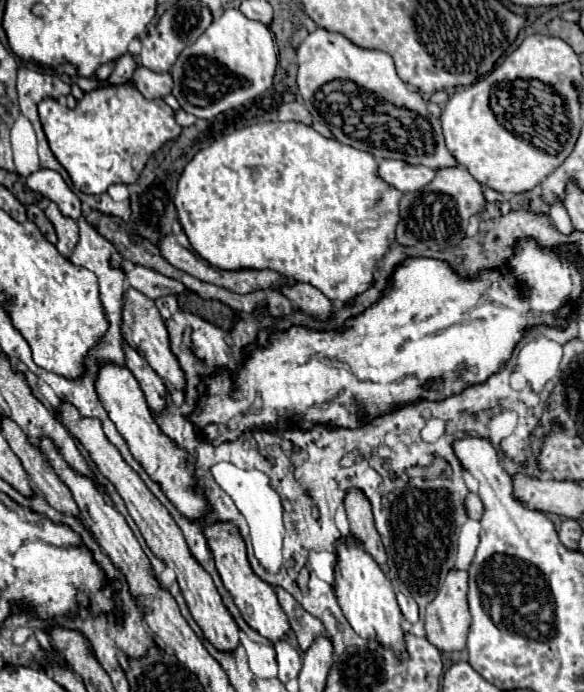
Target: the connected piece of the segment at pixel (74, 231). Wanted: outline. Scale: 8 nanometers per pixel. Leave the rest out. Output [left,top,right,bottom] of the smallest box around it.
[44,203,78,257]

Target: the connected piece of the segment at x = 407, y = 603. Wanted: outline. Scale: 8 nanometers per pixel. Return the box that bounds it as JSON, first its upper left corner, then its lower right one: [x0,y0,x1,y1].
[396,593,418,623]

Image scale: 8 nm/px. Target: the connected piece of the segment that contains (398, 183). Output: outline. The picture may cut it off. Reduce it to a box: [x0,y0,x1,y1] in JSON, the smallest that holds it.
[378,159,436,193]

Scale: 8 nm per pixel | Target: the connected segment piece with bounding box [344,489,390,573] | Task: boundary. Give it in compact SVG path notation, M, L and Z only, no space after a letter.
M350 489L346 493L344 505L346 505L346 515L348 515L348 521L350 521L350 529L352 529L354 539L380 565L380 569L384 573L388 573L390 571L388 569L388 555L386 555L386 549L380 541L376 527L374 527L370 501L358 489Z

